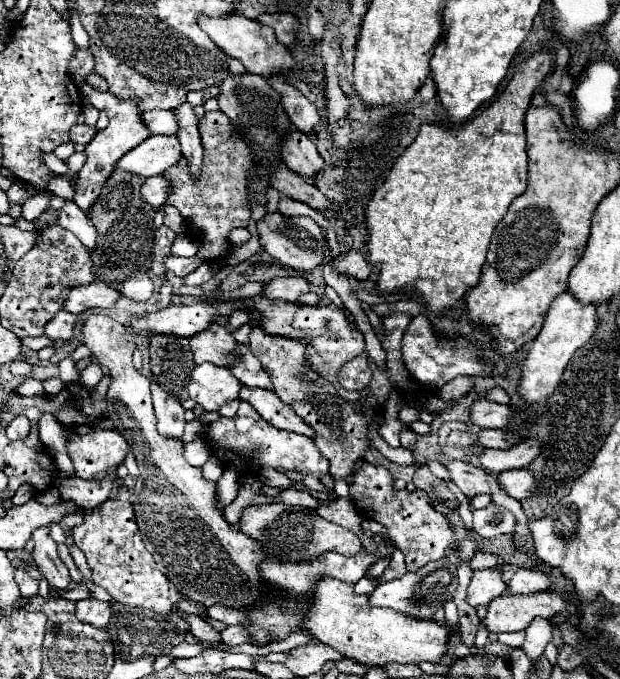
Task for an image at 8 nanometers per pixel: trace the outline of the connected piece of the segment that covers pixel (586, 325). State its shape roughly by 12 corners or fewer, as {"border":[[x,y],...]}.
{"border":[[555,297],[523,365],[525,403],[553,393],[597,307]]}

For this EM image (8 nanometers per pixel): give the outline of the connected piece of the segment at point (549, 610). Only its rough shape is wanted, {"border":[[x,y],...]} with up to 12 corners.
{"border":[[553,591],[489,601],[489,631],[523,631],[551,619],[567,599]]}

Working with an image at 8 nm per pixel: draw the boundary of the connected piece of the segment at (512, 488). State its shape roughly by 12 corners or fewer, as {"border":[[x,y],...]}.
{"border":[[511,469],[497,475],[499,485],[513,499],[535,495],[529,469]]}

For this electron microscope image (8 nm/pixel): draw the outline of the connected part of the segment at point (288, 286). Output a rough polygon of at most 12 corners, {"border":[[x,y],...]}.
{"border":[[277,277],[267,283],[263,295],[297,301],[309,291],[303,277]]}

